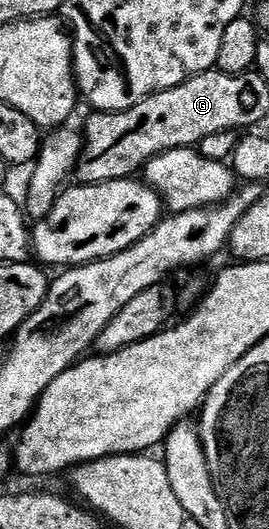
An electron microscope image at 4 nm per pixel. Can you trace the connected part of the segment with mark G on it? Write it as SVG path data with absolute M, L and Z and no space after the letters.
M199 73L196 77L188 77L182 85L145 97L129 109L94 112L84 134L83 158L75 166L76 180L95 185L102 181L113 181L113 173L120 173L125 179L132 174L133 165L140 166L159 153L196 146L207 135L248 130L245 121L251 122L253 126L253 117L249 117L249 109L253 109L253 105L249 105L249 101L253 101L253 85L247 85L246 82L247 76L235 73Z

